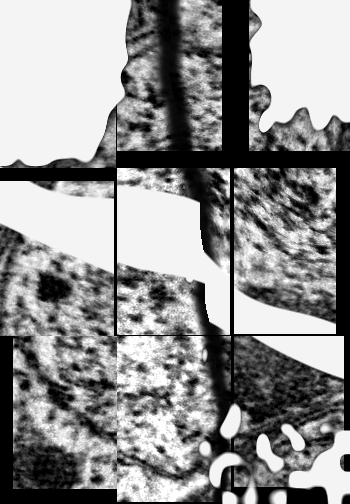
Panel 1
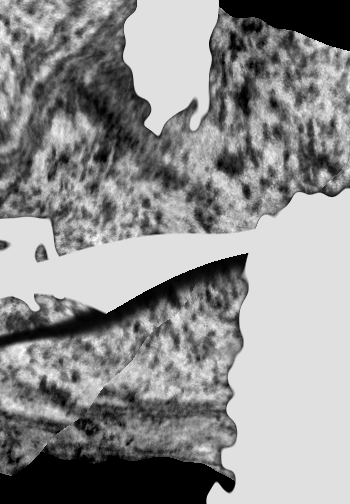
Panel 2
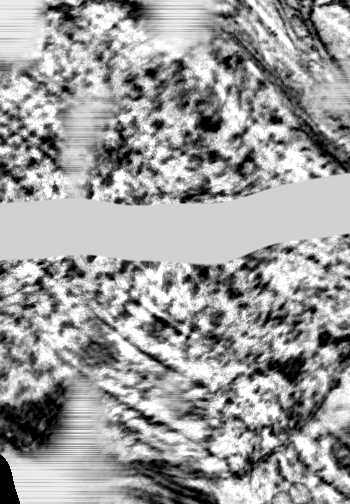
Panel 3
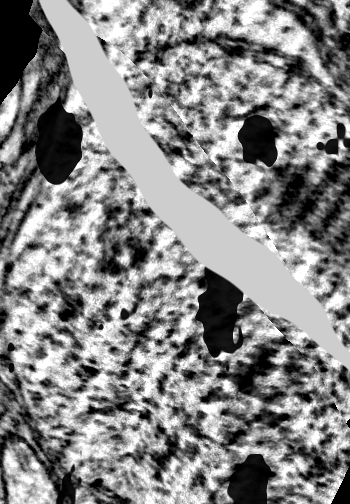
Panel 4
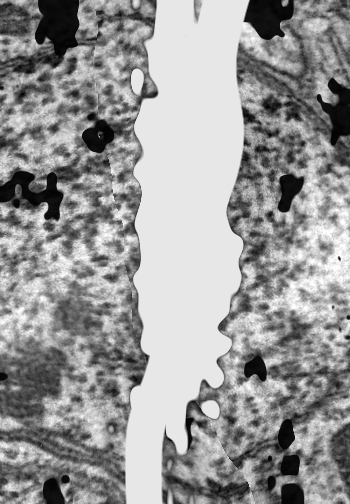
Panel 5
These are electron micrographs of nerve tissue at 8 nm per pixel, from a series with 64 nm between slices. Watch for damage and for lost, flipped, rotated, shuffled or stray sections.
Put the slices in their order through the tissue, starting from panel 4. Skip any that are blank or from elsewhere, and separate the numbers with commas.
4, 1, 2, 3, 5

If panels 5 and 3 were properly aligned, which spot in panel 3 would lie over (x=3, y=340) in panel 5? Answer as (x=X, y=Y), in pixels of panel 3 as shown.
(x=40, y=390)

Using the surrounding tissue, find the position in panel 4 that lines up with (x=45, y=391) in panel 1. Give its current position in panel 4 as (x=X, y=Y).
(x=148, y=46)

